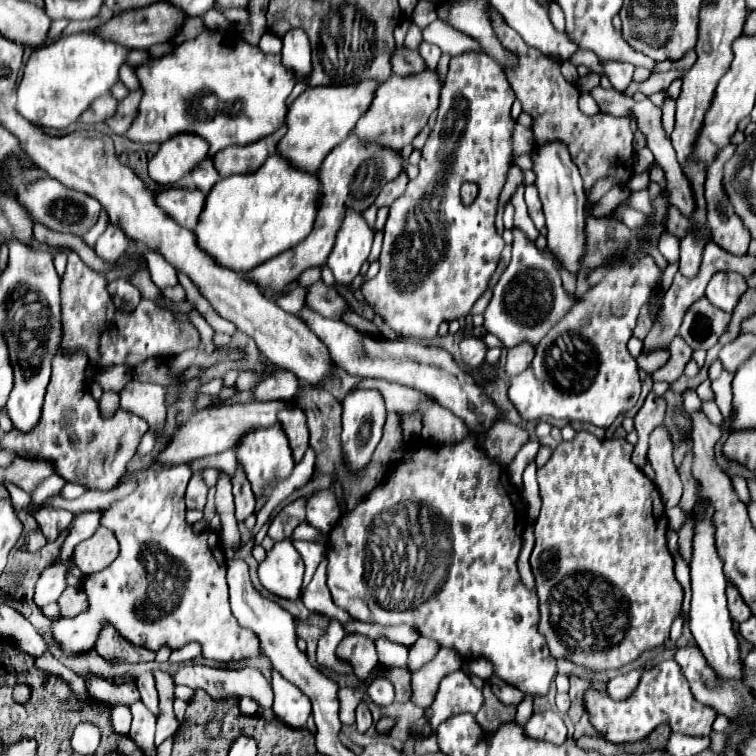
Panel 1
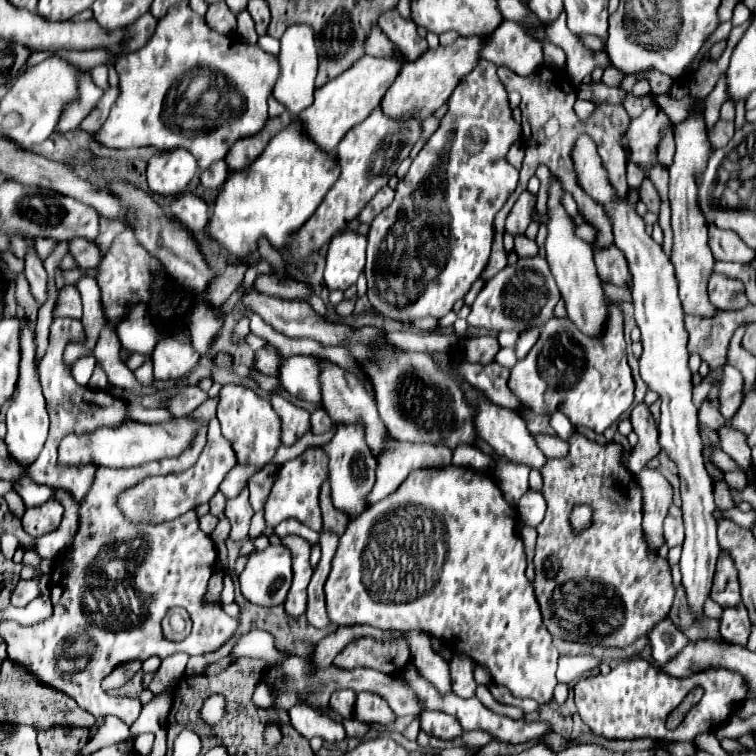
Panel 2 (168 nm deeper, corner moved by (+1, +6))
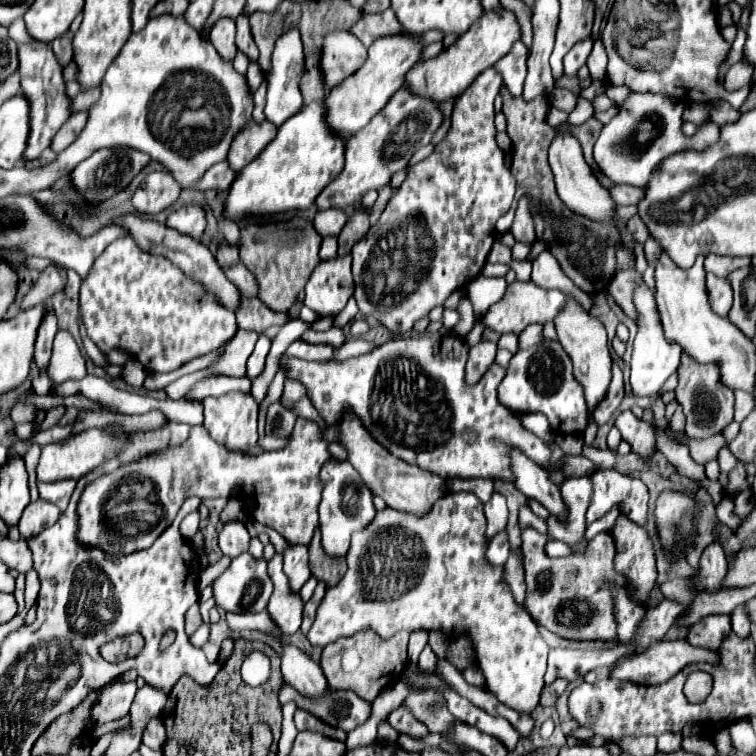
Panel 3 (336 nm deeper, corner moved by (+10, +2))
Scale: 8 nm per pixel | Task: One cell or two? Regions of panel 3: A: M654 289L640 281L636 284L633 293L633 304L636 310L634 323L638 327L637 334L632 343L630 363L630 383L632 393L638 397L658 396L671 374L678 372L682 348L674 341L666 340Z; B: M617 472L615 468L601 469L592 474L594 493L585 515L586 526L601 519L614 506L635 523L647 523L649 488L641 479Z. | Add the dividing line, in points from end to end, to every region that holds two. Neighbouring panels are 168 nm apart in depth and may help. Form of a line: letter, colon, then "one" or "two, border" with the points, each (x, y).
A: one
B: one

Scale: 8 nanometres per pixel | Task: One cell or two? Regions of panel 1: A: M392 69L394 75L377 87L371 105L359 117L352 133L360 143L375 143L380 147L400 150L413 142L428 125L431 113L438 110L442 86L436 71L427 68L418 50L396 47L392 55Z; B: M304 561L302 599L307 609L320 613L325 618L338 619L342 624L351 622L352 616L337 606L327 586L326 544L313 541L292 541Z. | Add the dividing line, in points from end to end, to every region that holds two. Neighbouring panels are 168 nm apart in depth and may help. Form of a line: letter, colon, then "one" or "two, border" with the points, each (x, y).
A: two, border (427, 68), (421, 73), (405, 76), (394, 75)
B: two, border (325, 558), (315, 567), (310, 581), (304, 590)

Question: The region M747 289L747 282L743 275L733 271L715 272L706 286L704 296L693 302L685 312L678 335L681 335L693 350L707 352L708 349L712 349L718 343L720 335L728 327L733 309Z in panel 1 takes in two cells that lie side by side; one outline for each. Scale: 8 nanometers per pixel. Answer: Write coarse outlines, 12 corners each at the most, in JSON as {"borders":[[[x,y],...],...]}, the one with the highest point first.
{"borders":[[[721,270],[712,275],[704,296],[732,314],[747,289],[743,275]],[[702,296],[685,312],[678,335],[707,352],[728,327],[729,312]]]}

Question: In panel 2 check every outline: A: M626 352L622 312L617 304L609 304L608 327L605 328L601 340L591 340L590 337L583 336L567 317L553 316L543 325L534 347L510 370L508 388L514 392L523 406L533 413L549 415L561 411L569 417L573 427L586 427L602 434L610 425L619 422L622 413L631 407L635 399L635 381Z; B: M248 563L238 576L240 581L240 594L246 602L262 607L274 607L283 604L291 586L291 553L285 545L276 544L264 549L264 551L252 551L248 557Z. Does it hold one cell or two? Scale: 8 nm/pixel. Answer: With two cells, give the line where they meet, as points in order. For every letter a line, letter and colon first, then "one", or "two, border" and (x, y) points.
A: one
B: one

